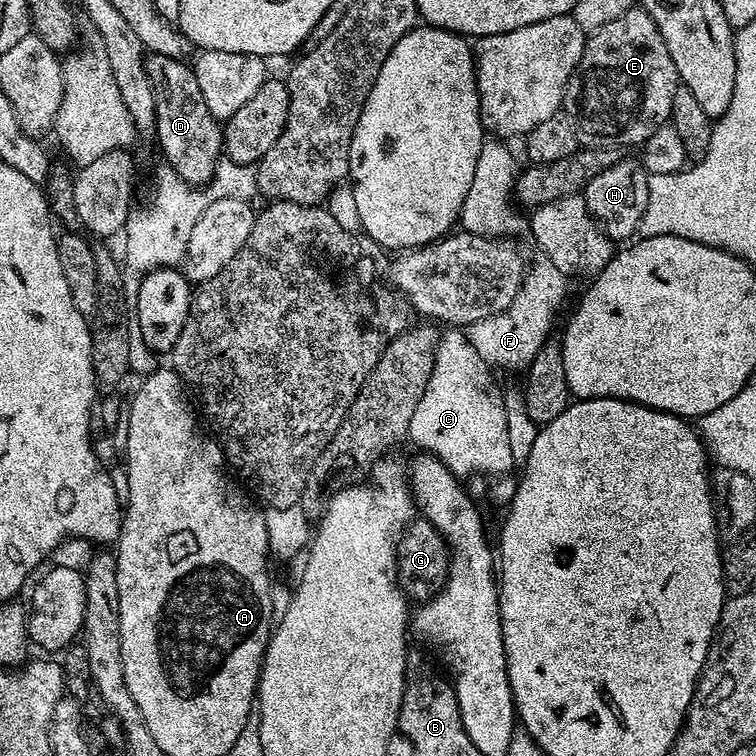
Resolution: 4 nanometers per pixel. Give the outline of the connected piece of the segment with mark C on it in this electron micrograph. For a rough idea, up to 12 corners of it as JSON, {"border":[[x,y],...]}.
{"border":[[452,326],[407,439],[457,478],[514,466],[504,392]]}

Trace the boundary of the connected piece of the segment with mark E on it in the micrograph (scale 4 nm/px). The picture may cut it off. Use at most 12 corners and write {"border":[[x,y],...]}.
{"border":[[643,8],[585,39],[563,115],[585,148],[669,123],[674,58]]}

